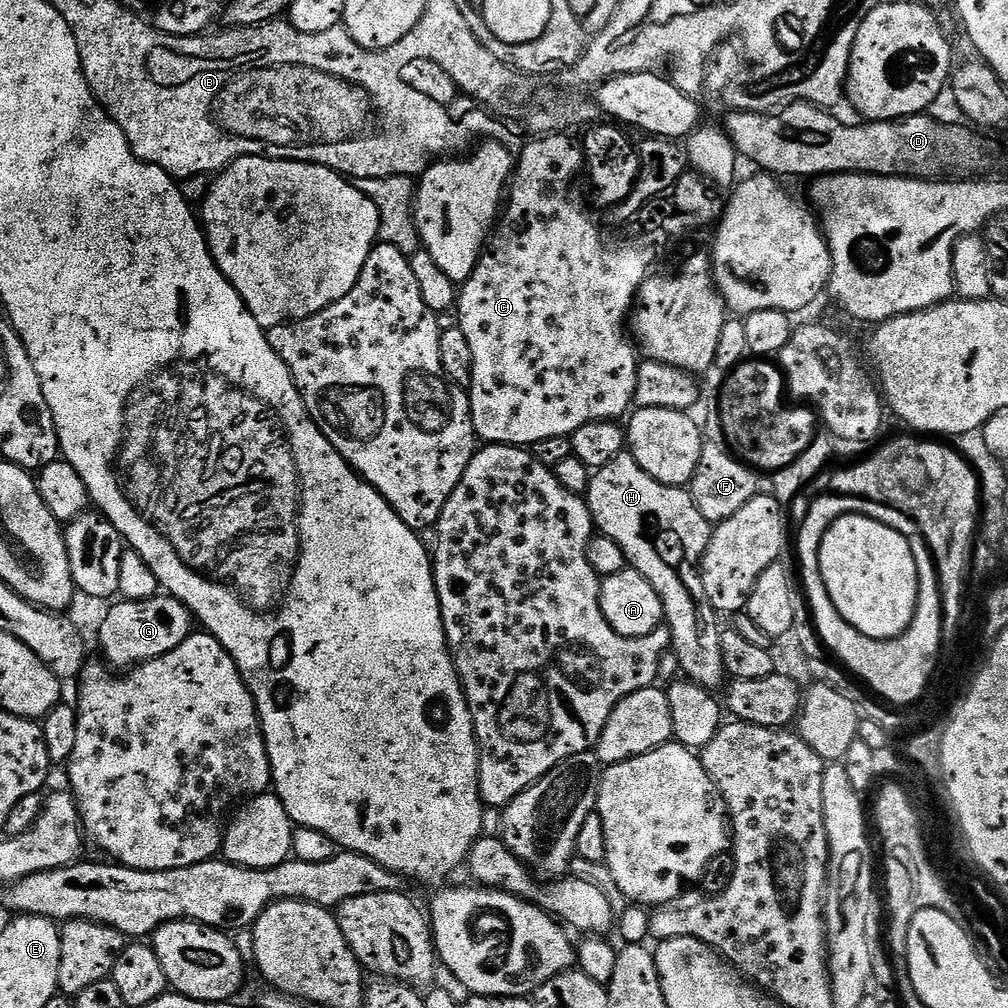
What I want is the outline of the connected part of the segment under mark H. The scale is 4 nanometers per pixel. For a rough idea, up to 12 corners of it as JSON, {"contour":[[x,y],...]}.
{"contour":[[631,454],[593,471],[599,535],[654,586],[681,673],[723,689],[699,569],[713,525]]}

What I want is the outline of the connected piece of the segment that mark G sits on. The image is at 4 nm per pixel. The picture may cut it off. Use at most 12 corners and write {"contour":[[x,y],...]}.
{"contour":[[175,596],[121,599],[100,624],[103,659],[128,670],[193,635]]}

